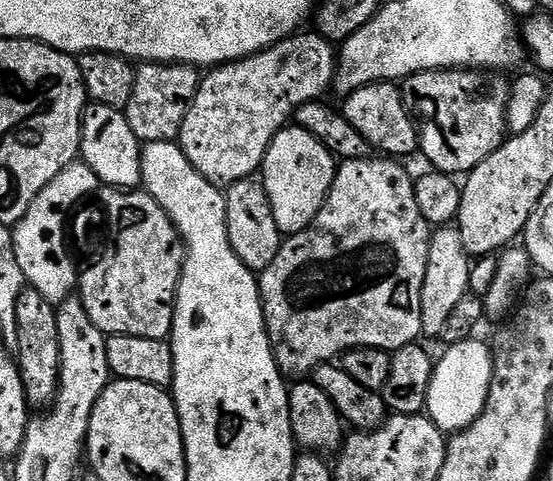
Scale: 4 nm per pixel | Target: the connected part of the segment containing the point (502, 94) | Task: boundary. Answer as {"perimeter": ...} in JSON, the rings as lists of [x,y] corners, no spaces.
{"perimeter":[[[462,68],[419,72],[400,83],[403,104],[417,124],[420,153],[425,153],[434,171],[468,175],[503,145],[507,137],[505,113],[510,83],[501,78],[504,77],[497,72]]]}

